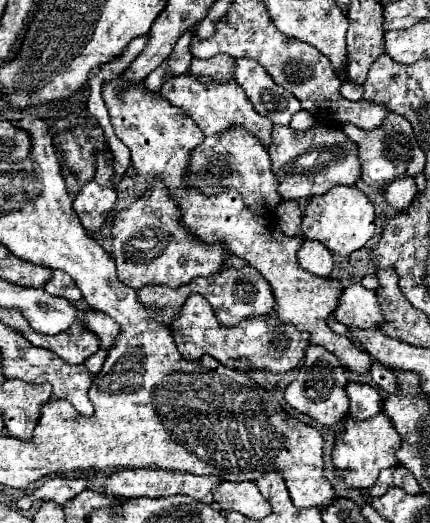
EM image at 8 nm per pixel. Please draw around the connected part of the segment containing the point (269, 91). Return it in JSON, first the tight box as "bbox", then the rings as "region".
{"bbox":[234,58,300,124],"region":[[[238,58],[234,62],[234,80],[244,88],[254,110],[274,124],[290,124],[292,116],[300,110],[300,100],[280,88],[256,60]]]}

